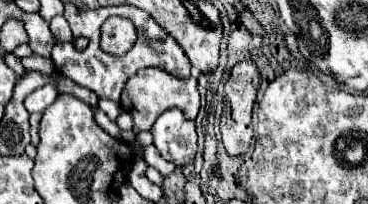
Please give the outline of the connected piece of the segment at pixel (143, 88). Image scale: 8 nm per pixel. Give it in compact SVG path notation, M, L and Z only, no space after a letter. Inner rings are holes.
M146 67L140 69L134 77L130 77L122 89L122 97L120 97L120 105L124 111L128 111L134 119L134 133L144 131L144 129L152 129L156 117L170 109L170 107L178 107L184 111L186 117L196 119L198 109L200 109L200 95L196 89L196 79L188 77L188 79L178 79L162 69L156 67Z

